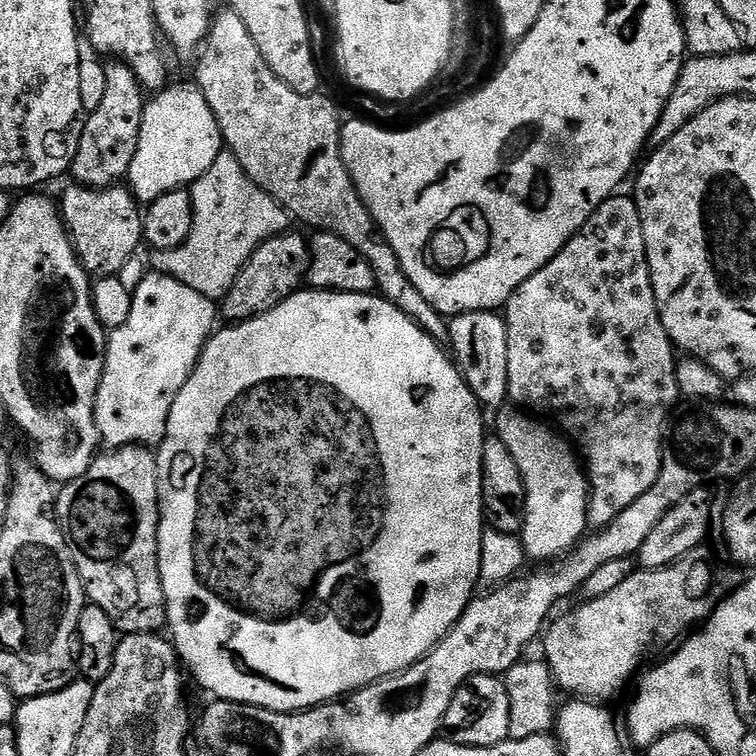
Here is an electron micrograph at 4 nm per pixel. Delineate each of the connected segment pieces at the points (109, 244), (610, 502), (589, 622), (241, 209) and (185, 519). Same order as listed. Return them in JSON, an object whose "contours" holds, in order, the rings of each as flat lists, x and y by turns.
{"contours":[[[75,182,69,183,69,188,65,190,61,196,58,196,58,203,60,206,60,215,64,218,64,225,68,227,68,235,72,238,72,245,74,246,74,250,76,251,76,257,79,258,80,263,84,265,85,268,88,269,89,273,92,274,116,274,121,270,120,264,124,264,128,259,131,258,132,255,136,252,136,247,139,244,142,244,144,240,144,218,142,215,141,205,138,203,135,196,132,194,131,188,127,186,107,186,105,188,89,188,83,184,78,184]],[[613,194,609,200,602,202,602,206,594,210,592,217,582,225,576,236,570,238,567,246,549,264,542,266,538,274,526,278,526,282,518,286,518,290,509,298,506,305,508,345,510,346,509,401,521,410,527,410,540,418,547,418,578,449,582,467,588,477,588,528,592,530,610,526,610,522,614,522,614,518,618,518,618,514,622,514,626,506,638,502,638,498,642,498,642,494,646,494,646,490,654,486,660,473,660,450,666,425,681,399,680,387,676,381,678,356,674,351,672,340,662,326,662,318,654,298,654,286,650,278,646,238,642,234,640,211,631,195,620,195]],[[704,546,696,548,665,568,633,570,630,578,621,582,611,594,605,594,597,600,584,600,573,612,560,617,557,615,547,625,542,636,542,656,556,680,557,689,561,693,569,692,567,695,572,698,583,698,589,702,609,702,628,683,633,683,634,677,641,671,640,664,647,665,647,660,655,652,663,653,667,644,675,645,685,633,707,620,717,604,737,587,738,579,736,580,735,571,719,572,713,553,709,549,708,553,706,549]],[[222,154,210,170,191,185,194,226,184,243,171,250,155,253,157,269,178,282,198,290,213,302,223,301,234,286,244,264,264,240,278,236,290,228,288,211,268,192,264,192,242,170,231,154]],[[301,290,301,291,298,291,298,292,293,292,293,293,292,293,292,295,291,295,291,296,289,296,289,297,288,297,288,299,286,299,286,300,283,300,283,301,282,301,282,303,281,303,281,304,279,304,279,305,278,305,278,306,274,306,274,307,273,307,273,308,272,308,272,309,270,309,270,311,269,311,269,312,262,312,262,313,260,313,260,315,258,315,258,316,253,316,253,317,252,317,252,319,250,319,250,320,246,320,246,321,243,321,243,322,240,322,240,323,237,323,237,324,236,324,236,325,235,325,235,326,224,326,224,327,228,327,228,328,224,328,224,329,222,329,222,328,223,328,223,327,221,327,221,328,220,328,220,329,219,329,219,331,217,331,217,332,216,332,216,333,215,333,215,334,213,334,213,335,211,335,211,336,209,336,209,337,208,337,208,342,207,342,207,344,205,344,205,346,204,346,204,351,203,351,203,352,201,352,201,353,200,353,200,359,199,359,199,360,197,360,197,362,196,362,196,366,195,366,195,368,193,368,193,370,192,370,192,372,191,372,191,373,190,373,190,375,188,375,188,381,187,381,187,382,185,382,185,384,183,384,183,386,181,386,181,388,180,388,180,393,178,393,178,394,177,394,177,396,176,396,176,400,175,400,175,401,174,401,174,402,173,402,173,404,172,404,172,408,171,408,171,410,170,410,170,411,169,411,169,412,168,412,168,425,167,425,167,426,166,426,166,430,165,430,165,431,164,431,164,438,163,438,163,440,161,440,161,441,160,441,160,443,159,443,159,445,158,445,158,447,157,447,157,448,156,448,156,449,155,449,155,452,154,452,154,455,155,455,155,457,156,457,156,493,157,493,157,494,158,494,158,498,159,498,159,499,160,499,160,525,159,525,159,526,158,526,158,530,157,530,157,531,156,531,156,557,157,557,157,558,158,558,158,566,159,566,159,567,160,567,160,577,161,577,161,578,162,578,162,590,163,590,163,591,164,591,164,611,165,611,165,613,166,613,166,628,167,628,167,631,169,631,169,630,170,630,170,631,172,631,172,636,171,636,171,635,170,635,170,640,171,640,171,643,172,643,172,644,173,644,173,645,174,645,174,647,175,647,175,649,176,649,176,655,177,655,177,656,179,656,179,657,180,657,180,659,181,659,181,661,182,661,182,664,183,664,183,667,184,667,184,668,185,668,185,669,187,669,187,671,188,671,188,672,189,672,189,673,190,673,190,676,191,676,191,672,190,672,190,671,192,671,192,676,193,676,193,678,194,678,194,679,196,679,196,680,197,680,197,682,198,682,198,683,200,683,200,684,201,684,201,686,202,686,202,687,204,687,204,688,205,688,205,690,206,690,206,691,208,691,208,692,213,692,213,693,212,693,212,694,211,694,211,695,212,695,212,696,213,696,213,697,215,697,215,699,217,699,217,700,233,700,233,701,234,701,234,702,238,702,238,703,239,703,239,704,253,704,253,705,254,705,254,706,258,706,258,707,259,707,259,708,269,708,269,709,270,709,270,710,274,710,274,711,275,711,275,712,303,712,303,711,305,711,305,710,307,710,307,709,309,709,309,708,314,708,314,707,317,707,317,706,319,706,319,705,322,705,322,704,327,704,327,703,329,703,329,702,336,702,336,701,339,701,339,700,340,700,340,699,341,699,341,698,344,698,344,697,347,697,347,696,348,696,348,695,349,695,349,694,351,694,351,693,353,693,353,692,358,692,358,691,360,691,360,689,361,689,361,688,365,688,365,687,366,687,366,685,368,685,368,684,373,684,373,683,374,683,374,682,375,682,375,681,376,681,376,680,382,680,382,679,384,679,384,677,386,677,386,676,395,676,395,675,396,675,396,673,397,673,397,672,404,672,404,671,406,671,406,669,407,669,407,668,408,668,408,667,410,667,410,666,411,666,411,665,412,665,412,664,416,664,416,663,418,663,418,662,419,662,419,660,420,660,420,659,421,659,421,658,423,658,423,656,424,656,424,655,425,655,425,654,427,654,427,652,430,652,430,651,432,651,432,649,433,649,433,648,435,648,435,647,436,647,436,645,437,645,437,644,439,644,439,643,440,643,440,640,441,640,441,638,443,638,443,637,444,637,444,636,445,636,445,634,446,634,446,633,447,633,447,632,449,632,449,631,450,631,450,629,451,629,451,628,453,628,453,626,454,626,454,625,455,625,455,624,456,624,456,623,457,623,457,622,458,622,458,618,462,618,462,614,463,614,463,613,464,613,464,611,466,611,466,609,467,609,467,608,468,608,468,605,469,605,469,604,471,604,471,603,472,603,472,601,473,601,473,599,474,599,474,593,475,593,475,592,476,592,476,591,477,591,477,589,476,589,476,590,475,590,475,588,478,588,478,585,479,585,479,584,480,584,480,567,481,567,481,566,482,566,482,538,483,538,483,537,484,537,484,535,486,535,486,521,485,521,485,518,484,518,484,499,483,499,483,498,482,498,482,446,483,446,483,445,484,445,484,438,485,438,485,435,486,435,486,429,484,429,484,416,483,416,483,414,484,414,484,415,485,415,485,413,484,413,484,412,483,412,483,411,482,411,482,406,481,406,481,405,480,405,480,403,478,403,478,401,477,401,477,400,476,400,476,399,475,399,475,398,474,398,474,394,473,394,473,393,472,393,472,391,471,391,471,390,470,390,470,386,469,386,469,385,468,385,468,384,467,384,467,383,466,383,466,382,465,382,465,380,464,380,464,378,463,378,463,376,461,376,461,374,460,374,460,369,459,369,459,368,457,368,457,367,456,367,456,365,455,365,455,363,454,363,454,360,453,360,453,357,452,357,452,356,451,356,451,355,449,355,449,353,448,353,448,352,447,352,447,351,445,351,445,349,444,349,444,352,445,352,445,353,444,353,444,352,443,352,443,350,442,350,442,349,440,349,440,348,443,348,443,347,441,347,441,345,440,345,440,344,439,344,439,343,437,343,437,341,435,341,435,340,431,340,431,338,429,338,429,336,427,336,427,335,426,335,426,333,425,333,425,332,424,332,424,331,423,331,423,330,422,330,422,329,421,329,421,328,419,328,419,327,418,327,418,325,416,325,416,324,415,324,415,323,414,323,414,322,413,322,413,321,412,321,412,319,411,319,411,318,409,318,409,316,407,316,407,315,406,315,406,314,402,314,402,310,398,310,398,306,394,306,394,305,393,305,393,304,391,304,391,302,390,302,390,301,389,301,389,300,385,300,385,299,384,299,384,297,383,297,383,296,381,296,381,295,379,295,379,294,369,294,369,293,367,293,367,292,322,292,322,291,319,291,319,290]]]}

